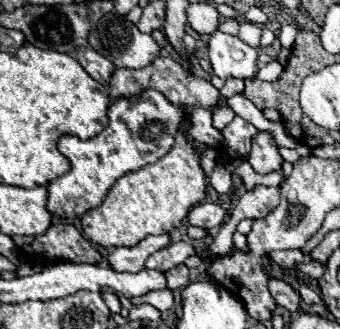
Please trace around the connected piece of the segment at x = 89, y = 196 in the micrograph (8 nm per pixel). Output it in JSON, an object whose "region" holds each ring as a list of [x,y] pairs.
{"region":[[[143,89],[139,95],[115,99],[109,107],[109,125],[99,135],[95,135],[93,139],[87,139],[87,141],[81,141],[71,135],[59,137],[57,147],[71,161],[71,169],[63,177],[57,177],[49,183],[47,209],[57,217],[81,217],[91,207],[101,205],[101,201],[105,199],[105,195],[109,193],[109,189],[113,187],[113,183],[119,177],[123,177],[125,173],[131,173],[131,171],[139,171],[141,167],[155,163],[157,159],[161,159],[165,153],[171,151],[179,123],[181,123],[181,111],[163,93],[159,93],[155,89]]]}

